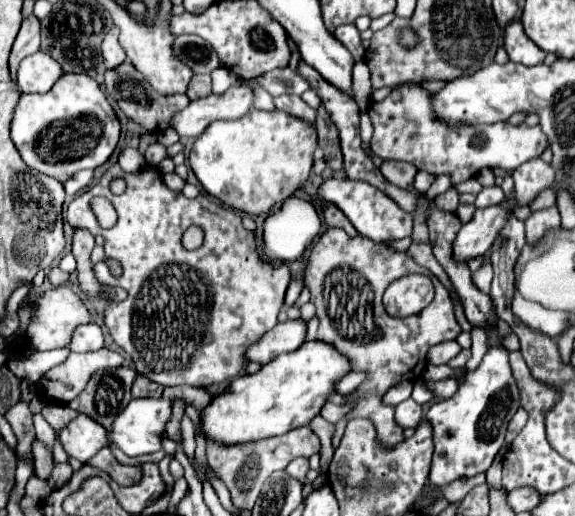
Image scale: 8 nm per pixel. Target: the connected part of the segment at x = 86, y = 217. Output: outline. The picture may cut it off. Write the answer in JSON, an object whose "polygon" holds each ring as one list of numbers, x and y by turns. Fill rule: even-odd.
{"polygon":[[118,163,112,165,96,185,78,195,68,205,68,223,72,227,84,227,94,236,102,235,104,255,124,263,124,275,120,279,110,275,104,261,94,265,94,275,100,285,118,285,128,291,124,301,108,303,104,309,104,325,108,327,118,347,122,347,134,361,136,371,150,381,160,385,210,387,214,383,234,379,246,363,246,345,256,343,276,325,276,317,284,305,284,293,290,283,288,265,282,263,276,267,258,255,256,235,242,227,238,213,216,205,216,201,212,201,212,197,206,193,200,193,194,199,186,199,182,193,168,189,162,181,160,169,154,165,144,165,138,173,126,173],[114,177,122,177,128,183,126,193,110,193,108,185],[94,195,104,195,112,201,118,213,118,223,112,229,102,229,96,223,96,217,90,209,90,199],[190,225,198,225,204,231,204,243,194,251,182,247,182,233]]}

